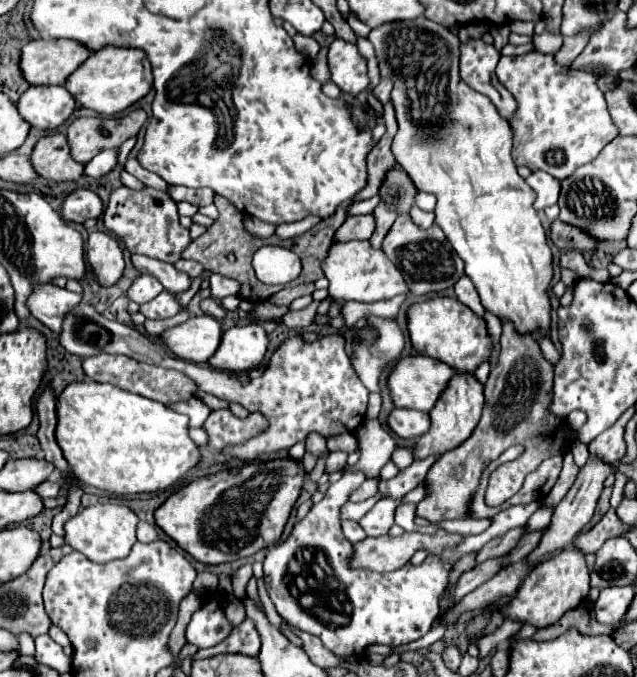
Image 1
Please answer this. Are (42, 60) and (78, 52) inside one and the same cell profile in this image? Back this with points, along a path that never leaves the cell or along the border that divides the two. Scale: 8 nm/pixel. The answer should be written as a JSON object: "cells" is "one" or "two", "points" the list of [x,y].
{"cells":"one","points":[[61,60]]}

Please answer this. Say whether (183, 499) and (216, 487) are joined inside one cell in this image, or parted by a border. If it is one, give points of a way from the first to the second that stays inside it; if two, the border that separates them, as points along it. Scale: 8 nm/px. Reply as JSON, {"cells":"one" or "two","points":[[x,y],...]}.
{"cells":"one","points":[[202,502]]}

